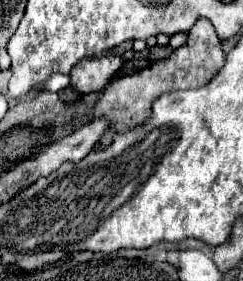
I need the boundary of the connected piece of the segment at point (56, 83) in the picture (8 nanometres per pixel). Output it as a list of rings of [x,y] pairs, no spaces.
[[[54,74],[54,76],[48,80],[46,90],[50,90],[50,92],[58,92],[58,90],[68,88],[68,86],[70,86],[70,78],[68,78],[66,74]]]

